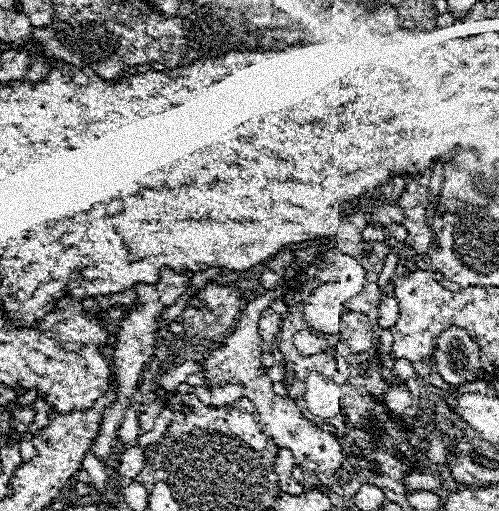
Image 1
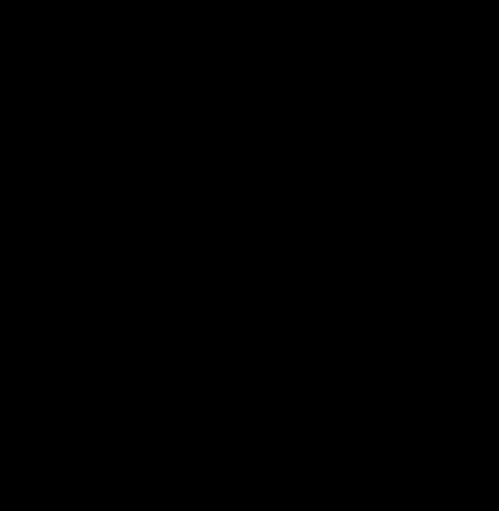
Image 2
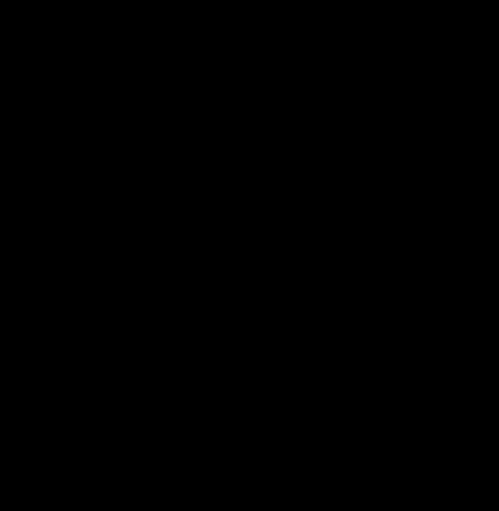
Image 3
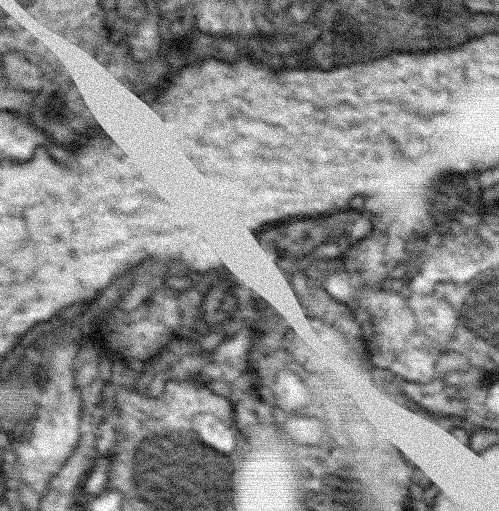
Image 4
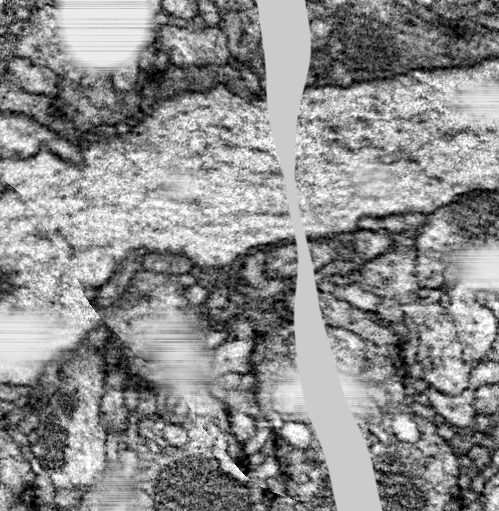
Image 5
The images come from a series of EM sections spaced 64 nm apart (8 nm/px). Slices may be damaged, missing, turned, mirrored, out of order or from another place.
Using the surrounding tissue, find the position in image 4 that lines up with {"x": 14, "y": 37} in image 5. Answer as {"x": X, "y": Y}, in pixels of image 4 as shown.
{"x": 10, "y": 30}

